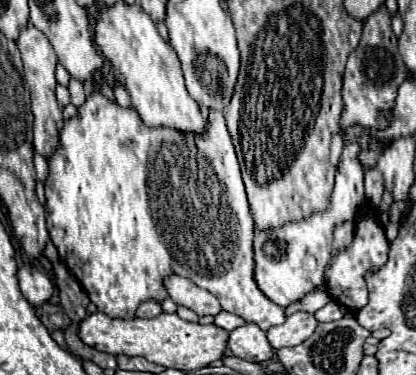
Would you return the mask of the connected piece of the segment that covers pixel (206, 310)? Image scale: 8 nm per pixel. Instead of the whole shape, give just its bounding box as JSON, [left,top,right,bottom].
[164,273,220,317]

